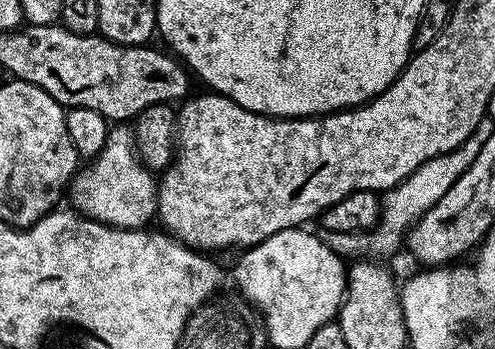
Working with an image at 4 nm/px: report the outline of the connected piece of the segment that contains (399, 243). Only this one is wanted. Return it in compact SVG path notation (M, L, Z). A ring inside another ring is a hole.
M440 157L430 159L420 169L415 169L409 177L404 178L399 185L392 189L383 190L380 197L380 219L374 228L367 233L329 233L323 234L322 240L330 251L334 251L342 259L384 259L391 253L396 253L405 244L408 230L420 220L423 213L442 195L446 195L448 185L444 181L444 169Z

